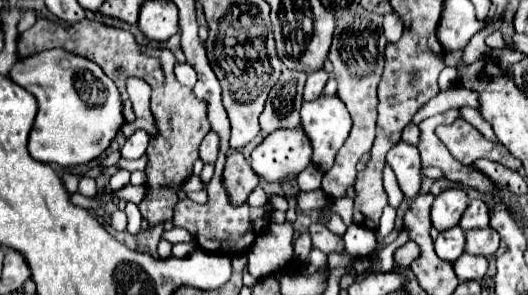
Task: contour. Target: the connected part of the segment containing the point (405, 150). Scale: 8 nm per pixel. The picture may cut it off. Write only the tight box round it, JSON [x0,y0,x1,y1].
[387,143,421,197]

